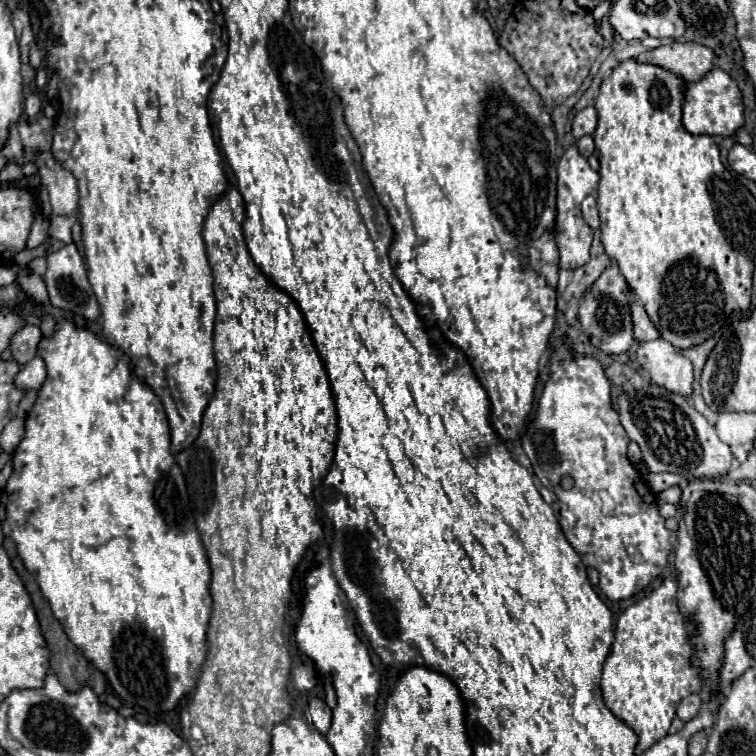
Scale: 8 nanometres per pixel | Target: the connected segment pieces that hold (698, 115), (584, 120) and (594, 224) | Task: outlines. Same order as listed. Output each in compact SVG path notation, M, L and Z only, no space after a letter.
M720 68L710 70L700 82L690 82L686 88L682 124L690 134L708 134L708 136L734 136L744 124L744 106L742 94L736 82Z
M588 104L584 110L580 110L576 116L574 116L574 122L572 122L572 134L574 138L582 138L586 134L592 134L596 130L596 108L592 104Z
M586 196L582 202L582 214L584 220L590 224L590 228L598 228L600 226L600 218L598 218L598 208L596 208L596 198L594 196Z

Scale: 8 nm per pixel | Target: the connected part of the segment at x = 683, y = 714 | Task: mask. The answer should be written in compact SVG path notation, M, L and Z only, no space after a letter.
M690 694L688 698L684 698L684 700L680 702L676 716L678 716L678 718L682 718L684 722L688 722L690 718L694 718L694 716L698 714L700 706L702 706L702 698L700 698L698 694Z

